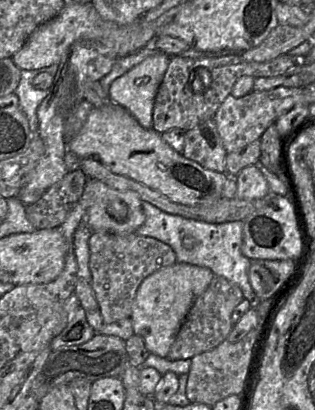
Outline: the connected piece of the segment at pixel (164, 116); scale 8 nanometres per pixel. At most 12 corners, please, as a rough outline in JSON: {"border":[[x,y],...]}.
{"border":[[287,54],[170,56],[152,129],[191,130],[213,118],[240,77],[275,77]]}

